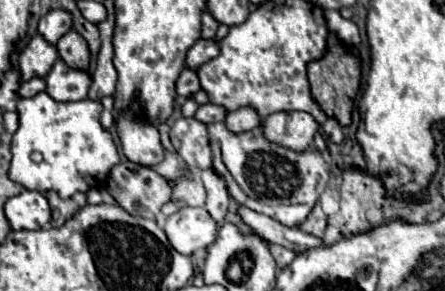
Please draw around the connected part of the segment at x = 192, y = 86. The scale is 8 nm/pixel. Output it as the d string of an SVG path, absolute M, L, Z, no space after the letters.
M186 67L186 69L180 73L178 81L176 81L176 93L180 96L192 97L196 91L200 91L198 75L196 75L194 69Z

